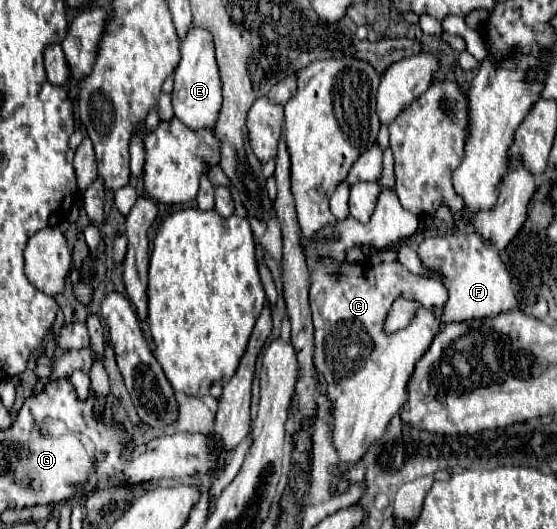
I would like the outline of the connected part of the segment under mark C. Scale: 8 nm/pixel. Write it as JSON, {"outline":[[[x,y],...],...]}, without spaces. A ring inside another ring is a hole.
{"outline":[[[321,259],[311,271],[309,301],[315,325],[315,367],[325,379],[333,409],[333,447],[341,461],[337,493],[341,495],[349,489],[349,469],[363,459],[369,445],[383,437],[391,417],[403,407],[407,375],[439,331],[433,307],[443,307],[447,289],[439,281],[409,273],[399,261],[365,269],[351,263],[337,267],[329,259]],[[397,295],[421,301],[421,309],[407,329],[385,335],[383,319]]]}

